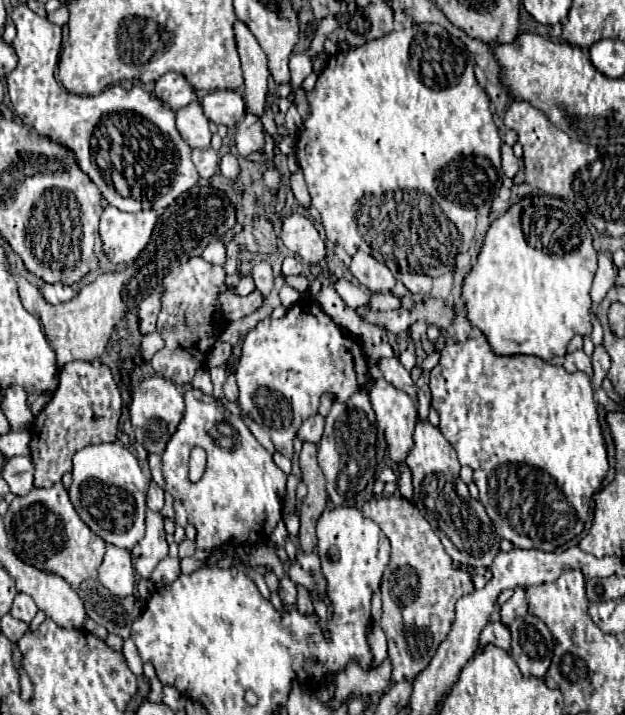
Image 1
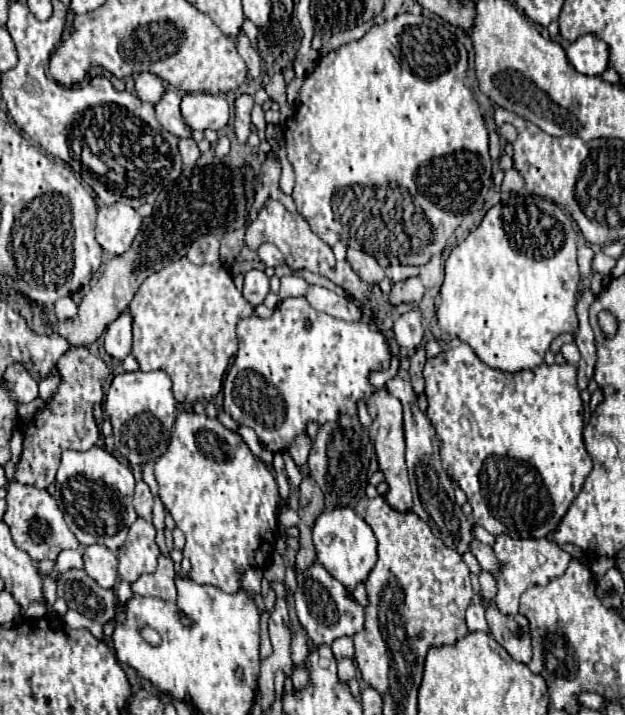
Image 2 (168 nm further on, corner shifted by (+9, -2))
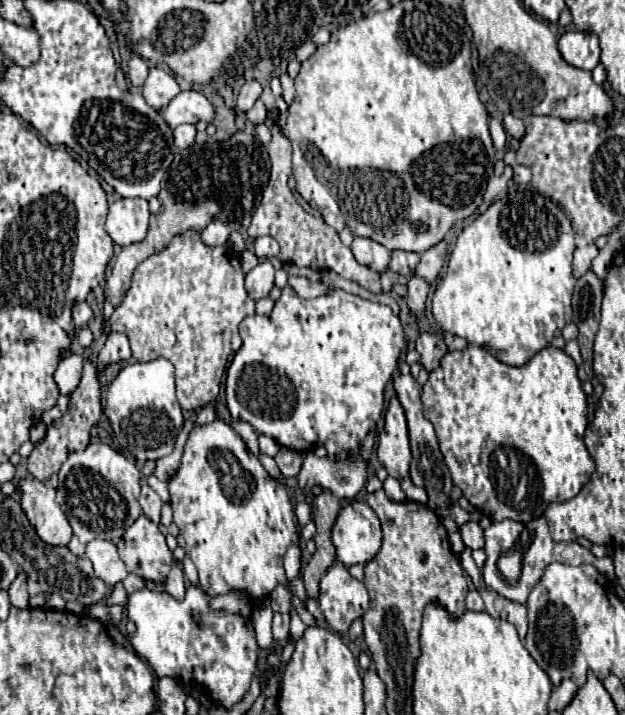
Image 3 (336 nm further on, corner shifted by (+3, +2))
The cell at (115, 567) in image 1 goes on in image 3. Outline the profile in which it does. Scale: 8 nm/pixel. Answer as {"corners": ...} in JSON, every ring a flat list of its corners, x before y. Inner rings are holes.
{"corners":[[104,539,90,541,86,545,86,557,92,561,96,577,100,577,108,587,114,587,128,575,124,561,118,557,118,549,112,541]]}

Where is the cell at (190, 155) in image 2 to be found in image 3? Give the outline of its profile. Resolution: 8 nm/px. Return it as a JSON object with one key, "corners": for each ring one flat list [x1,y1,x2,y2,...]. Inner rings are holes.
{"corners":[[180,125,174,129,174,145,180,149,186,149,194,143,194,135,196,135,194,125]]}

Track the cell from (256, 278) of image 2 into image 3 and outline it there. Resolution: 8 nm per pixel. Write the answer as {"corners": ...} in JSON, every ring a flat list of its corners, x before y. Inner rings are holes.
{"corners":[[262,261,250,273,246,273,246,291,254,301,266,297,272,287,274,287,274,267,270,261]]}

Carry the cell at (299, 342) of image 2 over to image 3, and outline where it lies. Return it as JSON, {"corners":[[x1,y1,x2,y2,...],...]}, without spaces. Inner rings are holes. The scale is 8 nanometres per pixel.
{"corners":[[284,287,282,295,274,301,270,315,254,313,254,315,248,315,242,319,240,337,242,337,242,347,236,351,232,363,226,371,226,377,228,377,226,379,226,401,228,401,228,411,230,411,232,421,246,421,254,427,256,435,268,435,268,437,276,439,280,445,284,445,292,451,298,451,298,453,308,453,320,443,328,451,330,459,338,459,340,453,350,453,348,457,352,459,352,453,358,451,364,437,368,435,368,431,376,425,378,417,382,415,384,385,392,377,396,363,398,363,400,349,404,345,404,333,402,333,402,325,400,325,398,315,394,315,392,309,382,303,362,299,362,297,346,293,342,289,330,289,326,295,320,295,314,299,300,299,298,295,294,295,294,291,290,291,290,287]]}

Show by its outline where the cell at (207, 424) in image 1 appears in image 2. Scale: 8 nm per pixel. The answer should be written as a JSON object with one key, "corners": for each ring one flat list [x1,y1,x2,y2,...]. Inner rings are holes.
{"corners":[[184,407,176,415,172,439,164,455,154,465,154,477,160,487,160,499,170,511,176,527,184,533,184,557,190,559,190,577,200,585,224,587,224,591,236,591,240,577,250,567,262,567,274,549,276,511,278,511,278,485,266,465,252,455,242,437,224,427,218,419,210,419,204,413,194,413]]}

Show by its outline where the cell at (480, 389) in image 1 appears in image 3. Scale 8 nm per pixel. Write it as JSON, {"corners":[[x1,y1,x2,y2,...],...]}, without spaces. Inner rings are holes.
{"corners":[[468,345,466,351,450,351,442,357,440,367,434,369,430,373,430,379,424,383,424,391,422,391,422,403,424,403,424,417,434,425,436,429,436,437,440,443,440,451,444,455,444,461,450,469,450,477,454,481,454,485,458,485,464,493,464,497,482,513,486,513,490,519,494,521,504,521,504,519,514,519,520,523,528,523,530,519,540,517,546,507,552,501,566,501,572,499,590,479,590,475,594,473,594,459,590,457,590,453,586,451,582,437,586,431,586,393,582,391,582,383,576,375,576,365,574,361,562,351,562,349,554,349,554,347,544,347,540,349,526,365,522,367,512,367,506,365,502,361,498,361,494,355,490,355,484,347,478,345]]}

